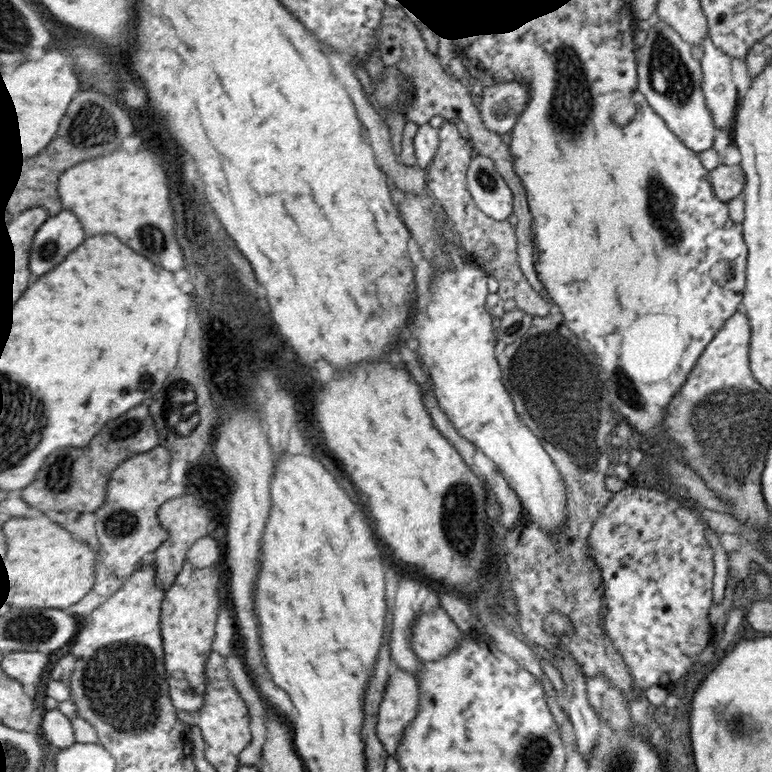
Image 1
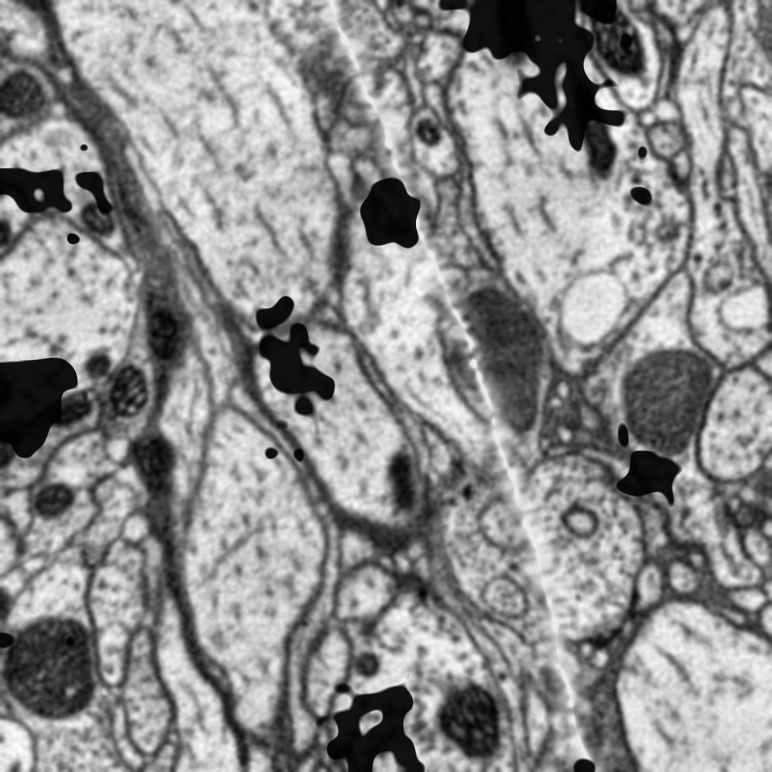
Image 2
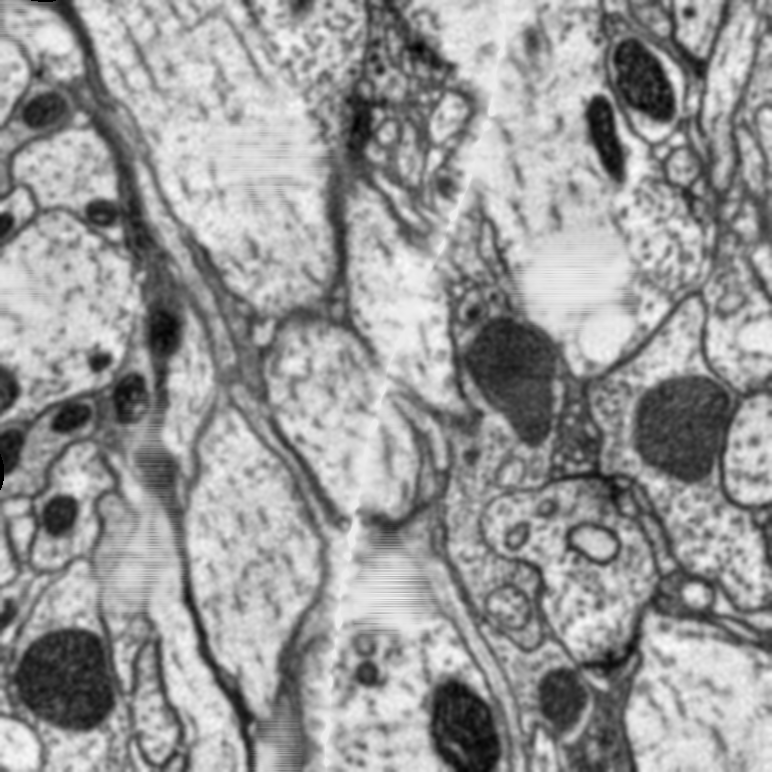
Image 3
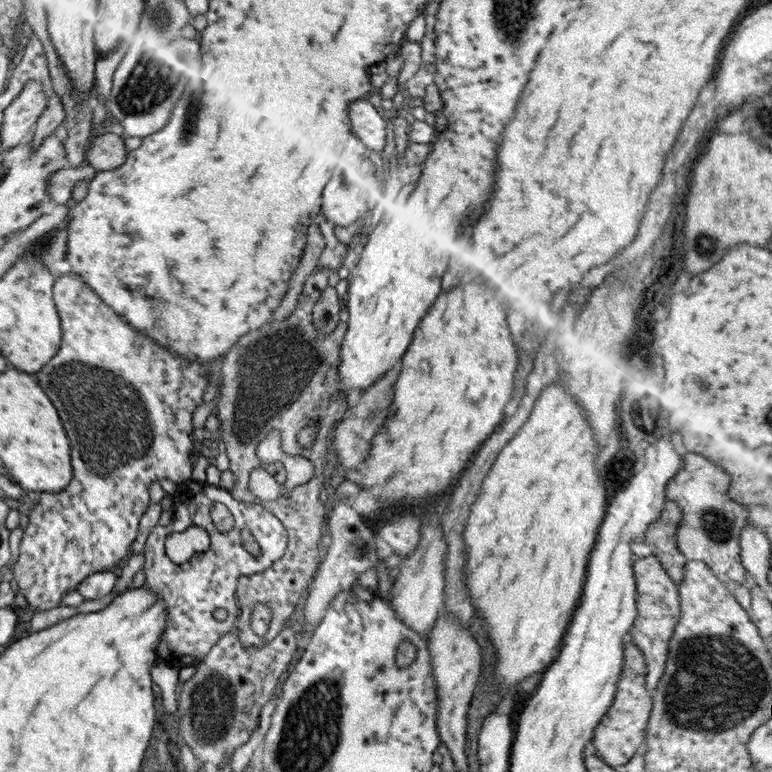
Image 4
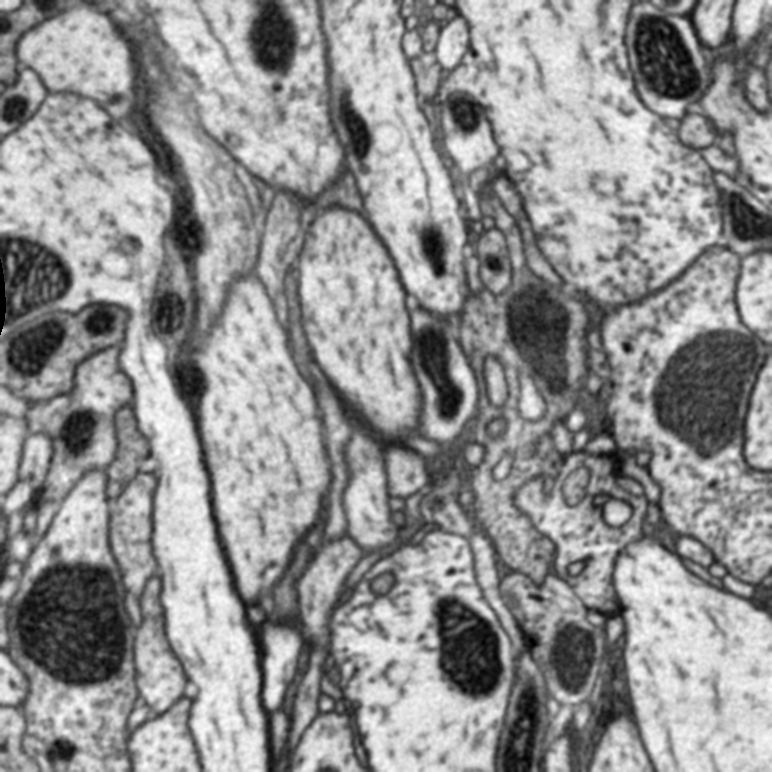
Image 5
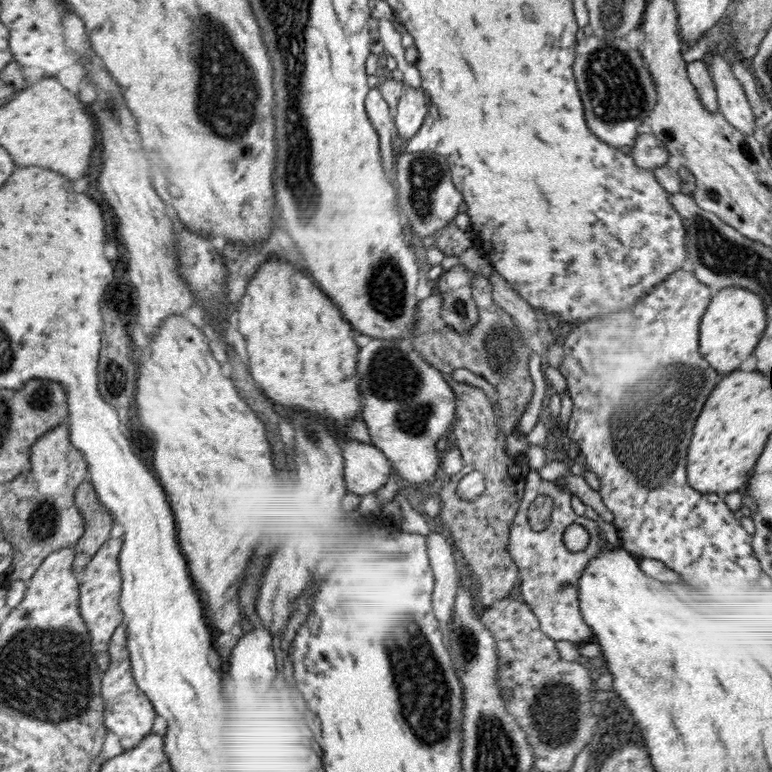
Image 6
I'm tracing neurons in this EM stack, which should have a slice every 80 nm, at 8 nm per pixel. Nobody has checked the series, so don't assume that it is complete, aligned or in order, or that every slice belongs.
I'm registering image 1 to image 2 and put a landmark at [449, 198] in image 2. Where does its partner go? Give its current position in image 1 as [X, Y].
[509, 246]

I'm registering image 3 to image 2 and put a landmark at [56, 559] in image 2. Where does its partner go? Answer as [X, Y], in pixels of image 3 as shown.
[69, 569]

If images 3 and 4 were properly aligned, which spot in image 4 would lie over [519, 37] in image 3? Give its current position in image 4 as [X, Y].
[288, 47]

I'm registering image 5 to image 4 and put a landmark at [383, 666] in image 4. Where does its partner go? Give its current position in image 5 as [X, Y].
[405, 602]

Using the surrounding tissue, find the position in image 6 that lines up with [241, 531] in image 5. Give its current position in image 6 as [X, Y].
[209, 562]

